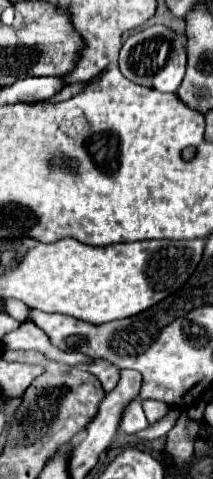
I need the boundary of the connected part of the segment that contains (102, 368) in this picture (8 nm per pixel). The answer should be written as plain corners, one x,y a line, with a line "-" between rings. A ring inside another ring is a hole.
96,359
92,365
88,365
88,371
98,377
104,393
112,391
116,387
116,383
118,383
118,369
114,365
102,361
102,359

